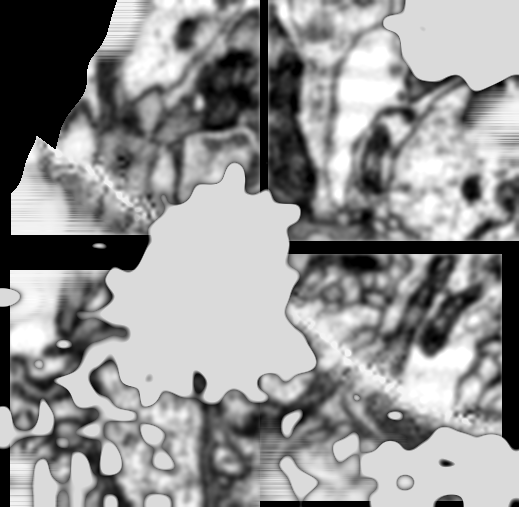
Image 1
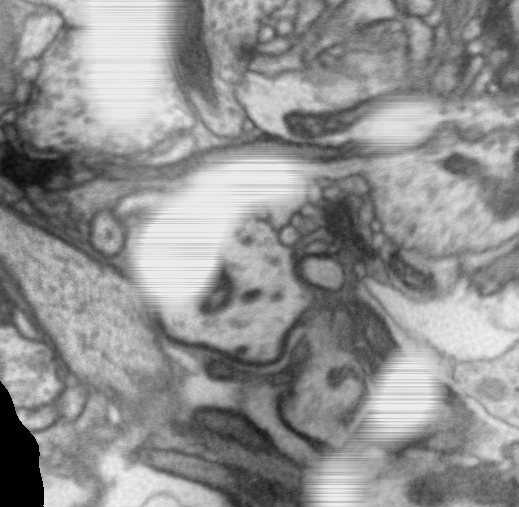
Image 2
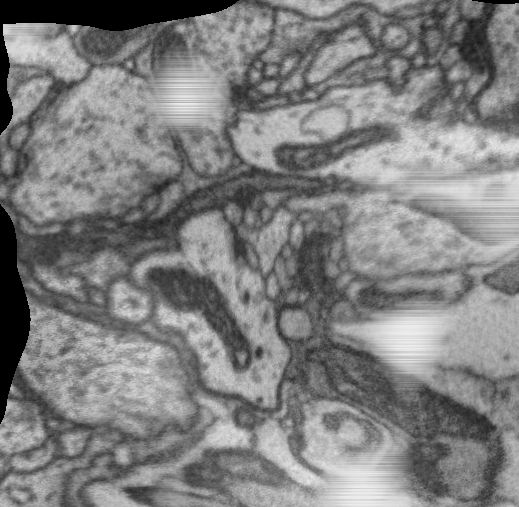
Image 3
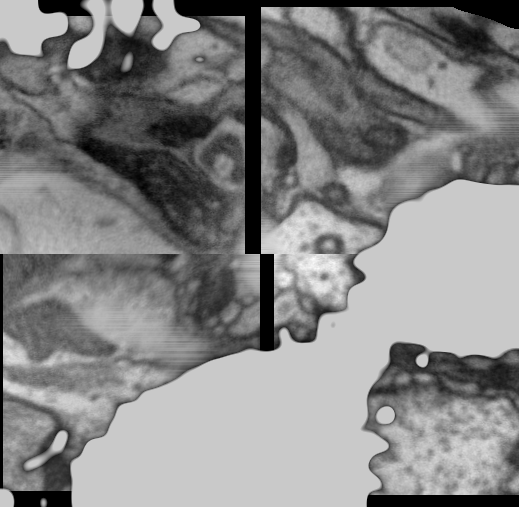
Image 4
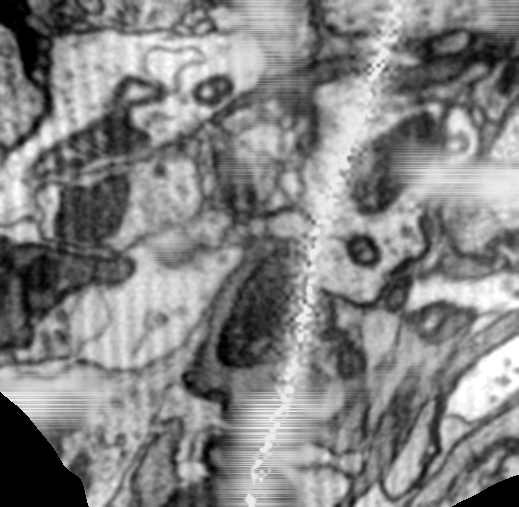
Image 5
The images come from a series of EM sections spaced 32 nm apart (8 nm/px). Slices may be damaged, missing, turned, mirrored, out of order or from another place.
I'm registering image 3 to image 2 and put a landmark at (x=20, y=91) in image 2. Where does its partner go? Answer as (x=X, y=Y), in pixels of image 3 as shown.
(x=5, y=162)

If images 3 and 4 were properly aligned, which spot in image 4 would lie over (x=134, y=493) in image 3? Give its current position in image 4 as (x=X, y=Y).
(x=448, y=120)

